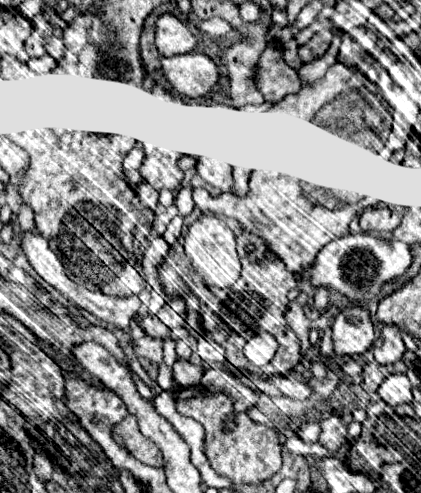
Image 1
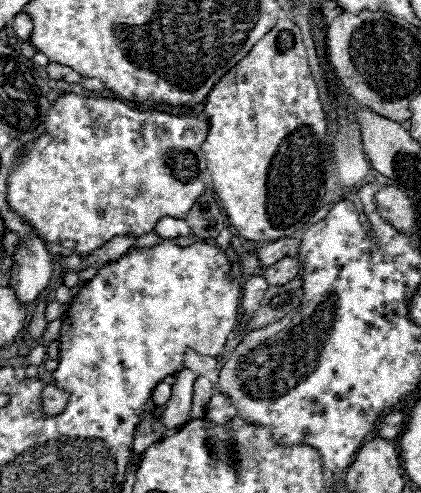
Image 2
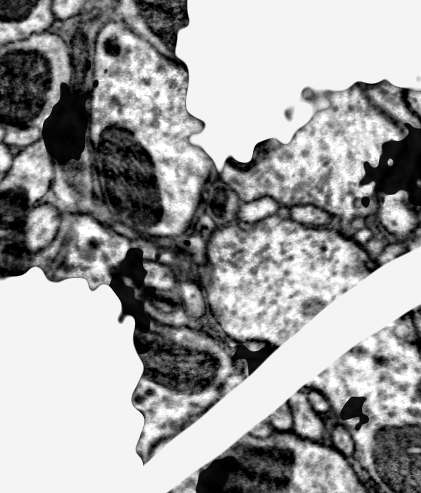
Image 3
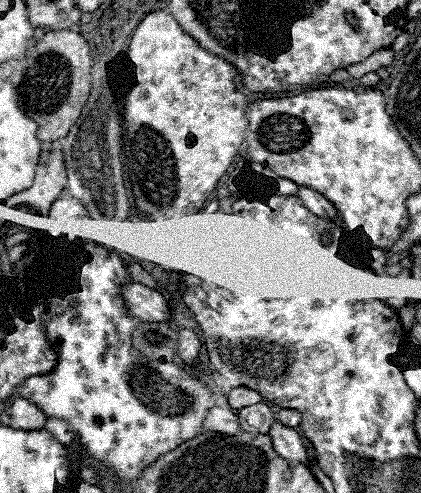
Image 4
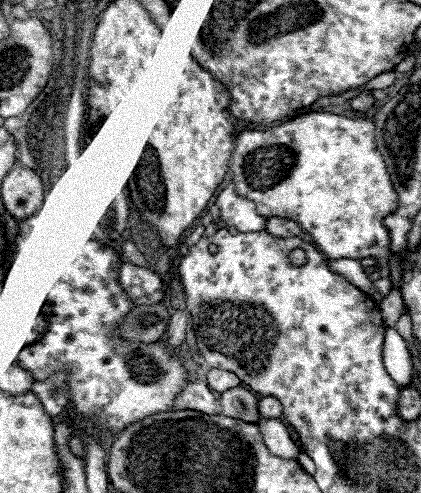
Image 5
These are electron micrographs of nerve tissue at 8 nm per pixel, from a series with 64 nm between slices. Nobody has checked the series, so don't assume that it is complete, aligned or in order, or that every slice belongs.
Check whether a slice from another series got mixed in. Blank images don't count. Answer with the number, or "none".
1

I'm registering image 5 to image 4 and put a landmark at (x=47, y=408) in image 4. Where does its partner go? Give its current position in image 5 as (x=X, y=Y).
(x=35, y=377)

